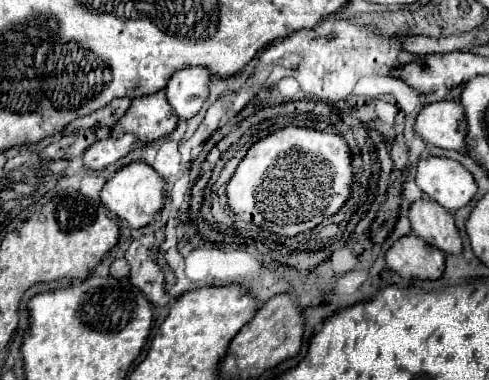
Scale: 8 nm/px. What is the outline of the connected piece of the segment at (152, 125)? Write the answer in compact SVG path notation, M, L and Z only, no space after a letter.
M160 90L158 94L134 98L126 116L110 128L110 136L118 138L124 136L124 132L130 132L138 142L148 144L168 136L176 128L176 122L178 116L174 116L174 110L166 100L166 92Z

